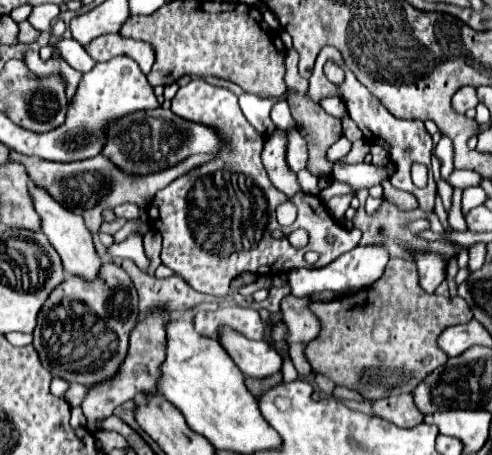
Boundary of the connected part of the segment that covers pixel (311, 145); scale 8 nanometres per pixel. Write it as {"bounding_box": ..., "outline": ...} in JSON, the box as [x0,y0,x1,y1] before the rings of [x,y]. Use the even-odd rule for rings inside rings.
{"bounding_box":[284,48,362,177],"outline":[[[291,48],[286,51],[286,56],[288,57],[285,58],[286,72],[284,79],[287,88],[294,89],[294,93],[292,93],[290,99],[288,99],[290,111],[292,111],[292,117],[294,117],[296,125],[298,125],[298,131],[302,133],[302,137],[304,137],[306,143],[308,143],[308,151],[310,151],[308,171],[310,171],[312,175],[316,175],[316,177],[322,177],[322,175],[328,175],[328,171],[332,171],[332,163],[326,159],[326,151],[330,149],[330,145],[334,145],[334,143],[342,137],[342,133],[344,133],[346,139],[358,141],[358,139],[362,139],[362,131],[356,127],[356,123],[352,123],[352,119],[350,119],[348,113],[344,113],[342,119],[336,119],[336,117],[328,115],[318,103],[314,103],[314,101],[306,95],[308,80],[304,79],[299,74],[297,65],[299,62],[298,52],[294,48]],[[340,121],[342,121],[342,127],[340,127]]]}

